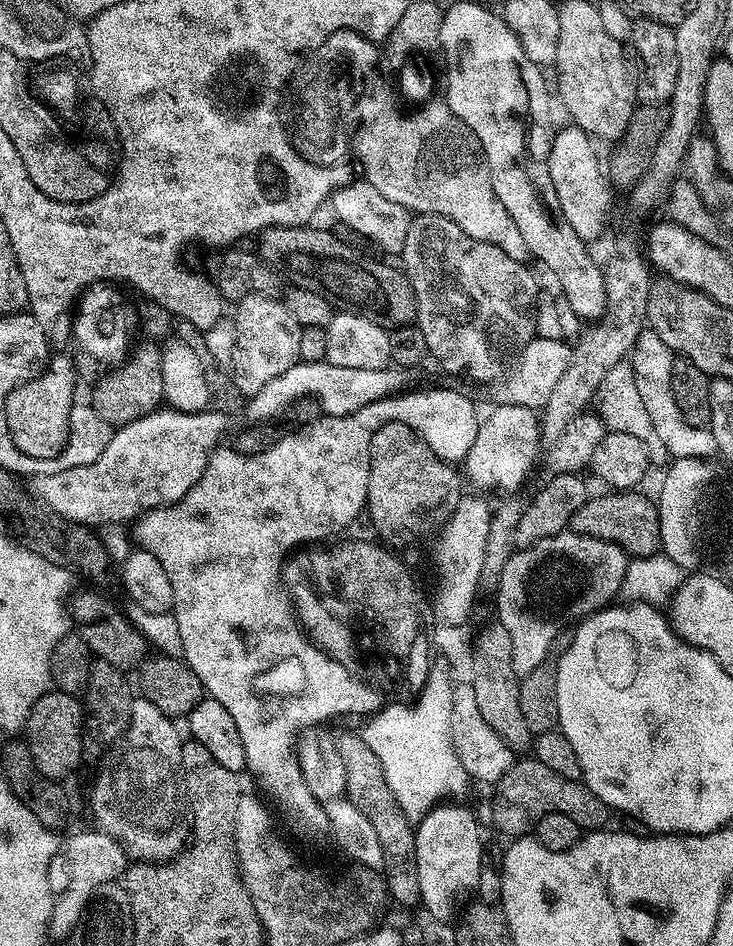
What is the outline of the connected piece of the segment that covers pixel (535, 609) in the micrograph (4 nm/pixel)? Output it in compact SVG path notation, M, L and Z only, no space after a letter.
M571 530L562 531L554 538L546 538L534 546L511 553L496 580L496 612L500 615L497 616L499 624L506 626L510 634L510 650L514 650L514 670L517 676L522 678L530 674L534 666L547 660L554 638L558 638L558 634L569 625L609 607L617 599L629 561L628 553L618 546Z

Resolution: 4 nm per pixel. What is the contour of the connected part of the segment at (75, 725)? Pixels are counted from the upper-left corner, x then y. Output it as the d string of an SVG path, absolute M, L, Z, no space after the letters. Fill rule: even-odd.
M50 690L45 696L38 698L38 702L34 702L34 706L28 715L28 721L24 723L23 735L26 737L30 754L34 758L34 766L42 775L57 782L67 781L67 776L79 766L80 759L84 756L84 740L86 741L86 736L82 729L85 724L86 713L81 701L68 692Z

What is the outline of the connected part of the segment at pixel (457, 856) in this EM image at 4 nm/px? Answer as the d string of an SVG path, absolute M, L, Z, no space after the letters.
M448 802L443 806L433 808L418 821L414 828L420 904L429 912L427 915L431 919L445 922L451 921L473 899L478 886L480 863L486 851L486 845L480 841L480 828L476 825L476 820L472 817L471 812L466 808L455 808L454 805L455 803Z

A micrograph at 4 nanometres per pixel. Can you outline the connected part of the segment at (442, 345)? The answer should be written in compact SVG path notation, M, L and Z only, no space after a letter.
M417 215L406 234L402 253L402 271L408 277L416 299L415 323L426 338L428 355L454 375L469 372L476 380L488 384L505 375L520 359L526 346L537 335L536 306L538 285L525 261L510 258L490 242L470 238L450 218Z

